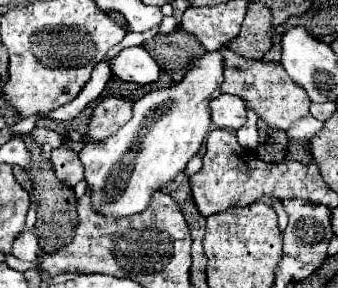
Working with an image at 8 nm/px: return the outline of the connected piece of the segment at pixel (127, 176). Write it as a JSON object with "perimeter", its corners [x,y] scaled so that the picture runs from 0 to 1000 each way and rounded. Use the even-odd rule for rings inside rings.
{"perimeter":[[[612,177],[577,198],[541,281],[506,309],[464,309],[399,351],[393,406],[334,476],[299,497],[257,497],[234,552],[251,580],[251,622],[275,649],[275,719],[317,753],[376,753],[417,740],[447,670],[482,635],[518,622],[559,552],[583,538],[624,434],[618,351],[654,330],[660,191]]]}

